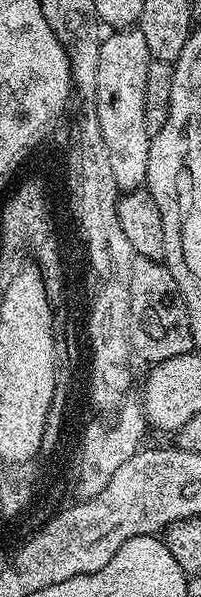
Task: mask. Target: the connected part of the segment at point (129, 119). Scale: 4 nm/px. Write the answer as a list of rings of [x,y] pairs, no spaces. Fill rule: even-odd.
[[[138,27],[114,30],[99,46],[99,82],[96,90],[101,133],[108,146],[115,182],[122,192],[133,192],[147,183],[150,169],[150,135],[144,126],[144,82],[151,62],[148,42]]]

